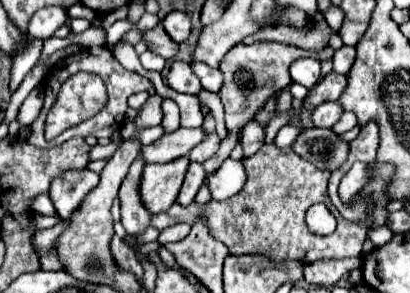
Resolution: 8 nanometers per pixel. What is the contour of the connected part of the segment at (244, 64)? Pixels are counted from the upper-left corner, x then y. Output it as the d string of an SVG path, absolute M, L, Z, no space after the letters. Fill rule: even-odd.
M256 41L252 45L246 45L246 43L236 43L228 55L224 55L222 63L220 63L220 71L224 75L224 83L222 83L222 89L218 91L218 97L222 99L222 105L226 109L226 115L224 115L224 121L226 121L226 139L220 143L220 149L214 157L210 157L206 163L204 163L204 169L206 173L212 173L216 171L224 159L230 155L230 151L236 147L238 139L240 139L240 133L242 133L242 127L256 119L256 115L264 109L266 101L270 97L274 97L276 93L280 93L282 89L286 89L290 85L290 73L288 73L288 65L298 59L298 57L312 57L312 59L330 59L334 53L332 47L324 47L322 51L306 51L306 49L300 49L300 47L294 47L294 45L284 45L284 43L276 43L276 41Z

